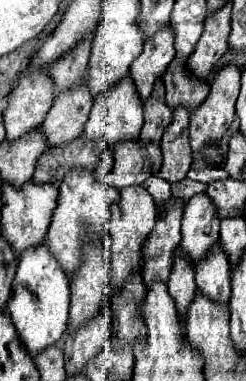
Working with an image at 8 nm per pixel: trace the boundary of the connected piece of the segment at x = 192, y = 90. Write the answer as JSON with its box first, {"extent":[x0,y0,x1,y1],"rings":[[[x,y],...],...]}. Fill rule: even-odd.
{"extent":[162,60,210,112],"rings":[[[172,60],[170,68],[166,68],[166,76],[162,76],[166,86],[166,104],[170,108],[184,106],[192,112],[208,96],[210,84],[206,80],[190,80],[182,68],[186,68],[186,60]]]}

